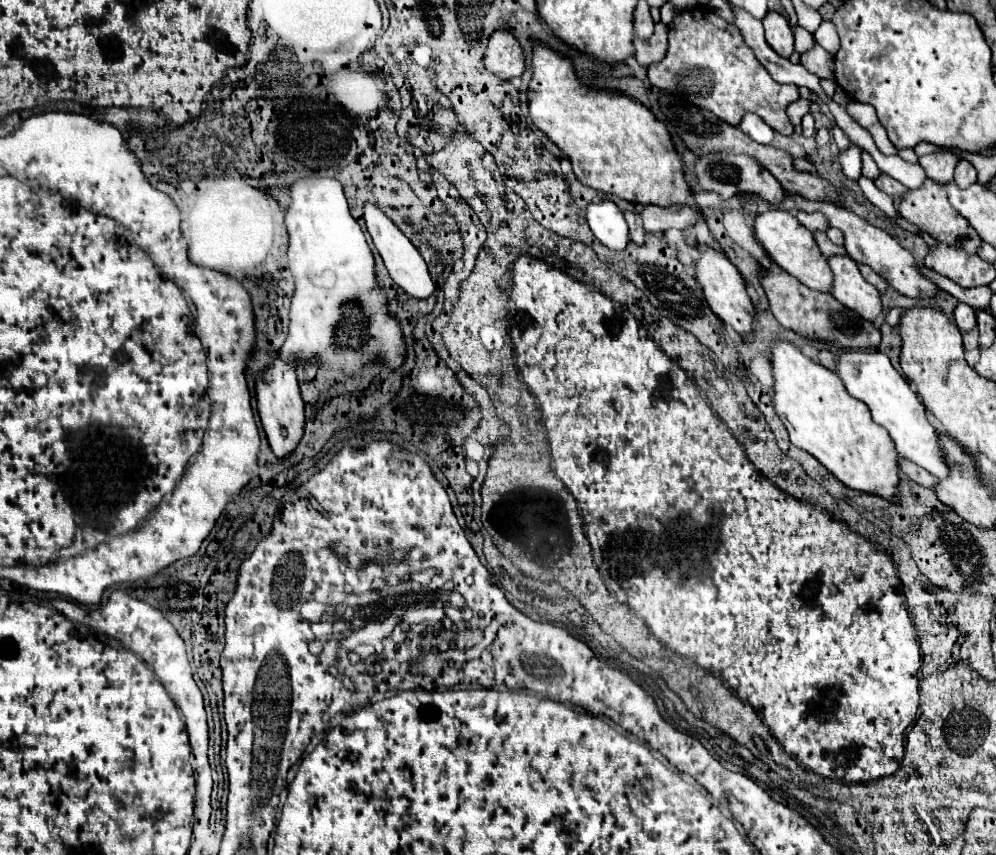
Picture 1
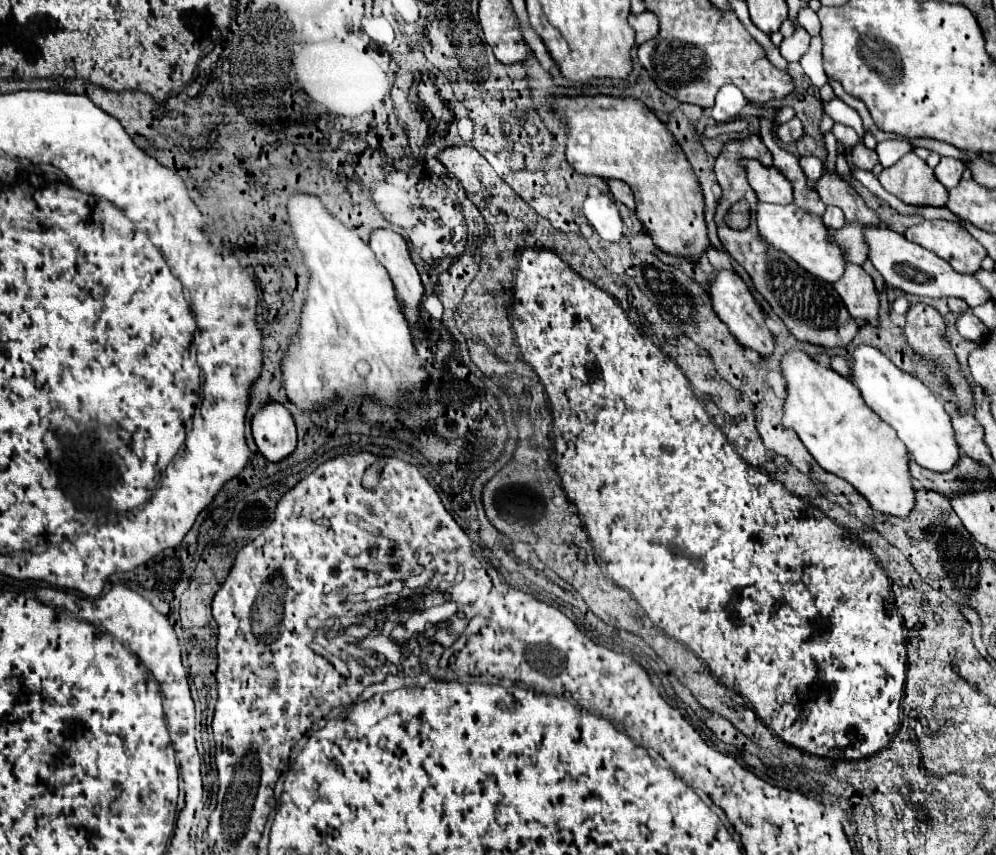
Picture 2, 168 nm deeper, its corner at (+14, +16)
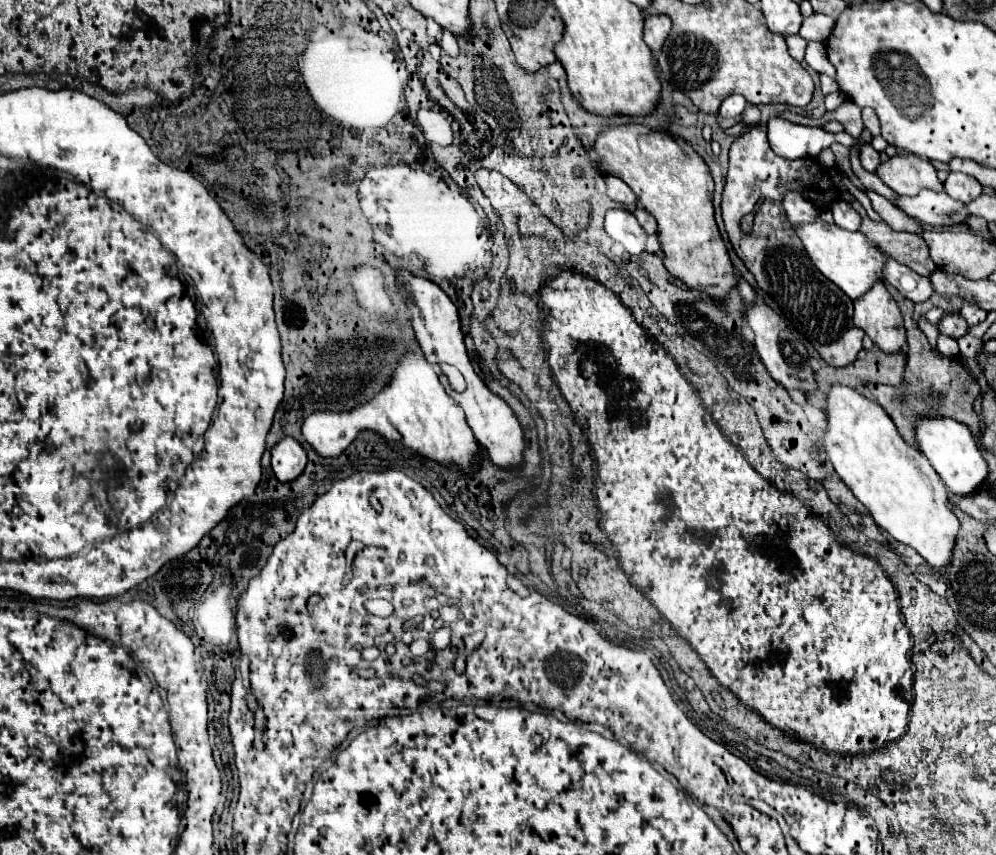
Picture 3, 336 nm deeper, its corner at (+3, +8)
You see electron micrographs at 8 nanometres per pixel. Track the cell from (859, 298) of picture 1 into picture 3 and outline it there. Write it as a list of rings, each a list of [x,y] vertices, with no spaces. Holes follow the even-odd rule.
[[[875,282],[871,290],[855,300],[853,322],[865,330],[883,352],[897,352],[905,346],[901,312],[883,282]]]

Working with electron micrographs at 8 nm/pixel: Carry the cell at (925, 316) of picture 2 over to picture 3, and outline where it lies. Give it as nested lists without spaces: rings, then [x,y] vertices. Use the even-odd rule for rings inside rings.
[[[945,314],[945,316],[939,320],[937,328],[939,328],[939,334],[951,336],[951,338],[955,338],[955,340],[961,338],[961,336],[969,330],[969,326],[965,324],[965,320],[963,320],[961,314]]]

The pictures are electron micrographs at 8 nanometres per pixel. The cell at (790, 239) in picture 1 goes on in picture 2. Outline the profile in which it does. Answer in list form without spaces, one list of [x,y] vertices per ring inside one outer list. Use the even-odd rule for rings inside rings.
[[[760,202],[758,204],[758,230],[760,230],[760,236],[768,244],[772,244],[780,252],[786,252],[794,262],[798,262],[804,270],[808,270],[816,278],[822,278],[830,284],[842,278],[846,258],[844,258],[844,252],[828,238],[830,230],[822,224],[822,216],[814,216],[796,204],[778,206],[778,204]]]

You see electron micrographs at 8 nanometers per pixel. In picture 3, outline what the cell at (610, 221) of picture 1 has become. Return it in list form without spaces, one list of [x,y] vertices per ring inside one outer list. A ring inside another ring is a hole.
[[[613,208],[605,214],[605,232],[625,246],[629,254],[641,254],[645,250],[645,232],[637,218],[625,208]]]

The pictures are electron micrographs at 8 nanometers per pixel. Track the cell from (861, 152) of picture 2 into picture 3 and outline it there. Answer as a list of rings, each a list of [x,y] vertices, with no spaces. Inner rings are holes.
[[[861,146],[861,166],[867,170],[867,172],[875,172],[881,164],[881,158],[879,158],[879,152],[871,146]]]

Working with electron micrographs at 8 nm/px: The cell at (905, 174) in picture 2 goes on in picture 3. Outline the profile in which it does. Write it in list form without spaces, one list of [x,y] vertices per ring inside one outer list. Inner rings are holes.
[[[909,156],[909,158],[889,158],[877,168],[877,176],[899,196],[917,196],[921,190],[943,192],[943,182],[929,160]]]

